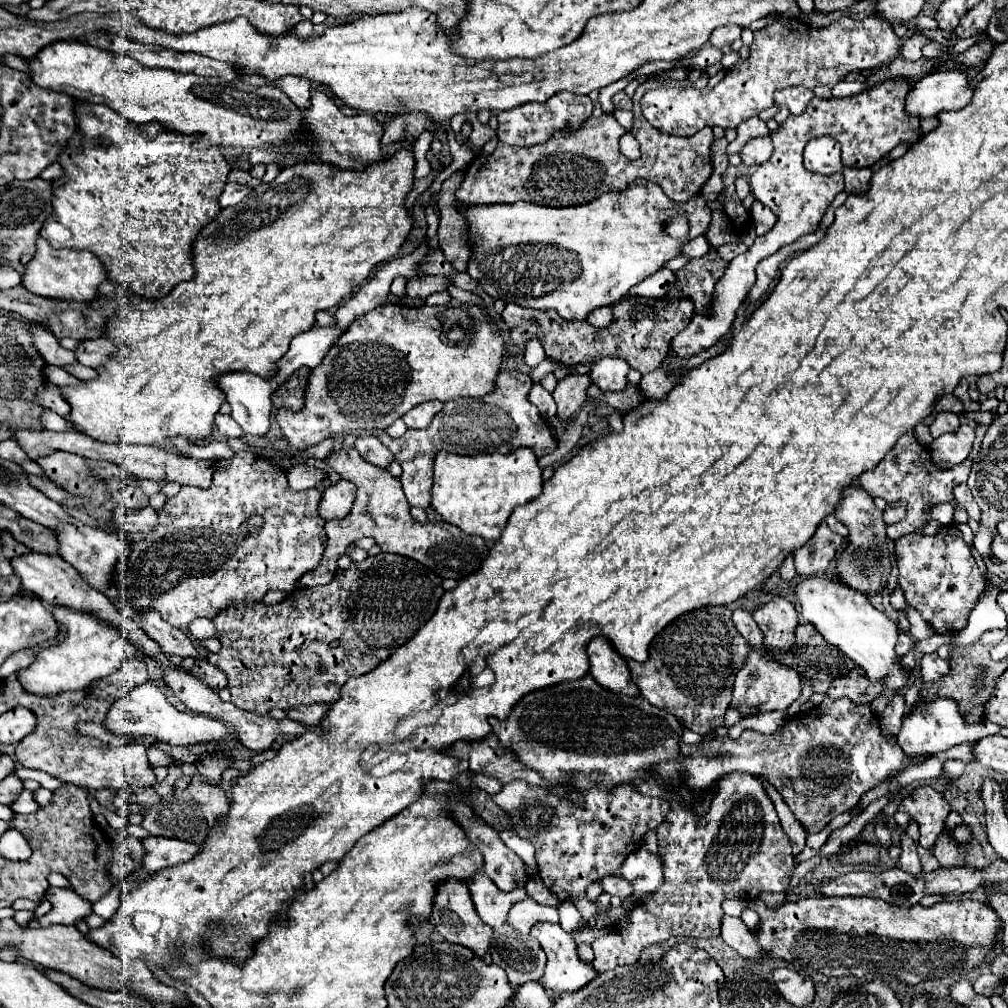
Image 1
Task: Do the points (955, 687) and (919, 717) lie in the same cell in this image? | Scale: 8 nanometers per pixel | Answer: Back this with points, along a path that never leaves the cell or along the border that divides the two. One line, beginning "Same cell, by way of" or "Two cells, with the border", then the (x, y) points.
Two cells, with the border (920, 703), (928, 703), (936, 699), (953, 700), (957, 702), (959, 713), (966, 724), (986, 722)

